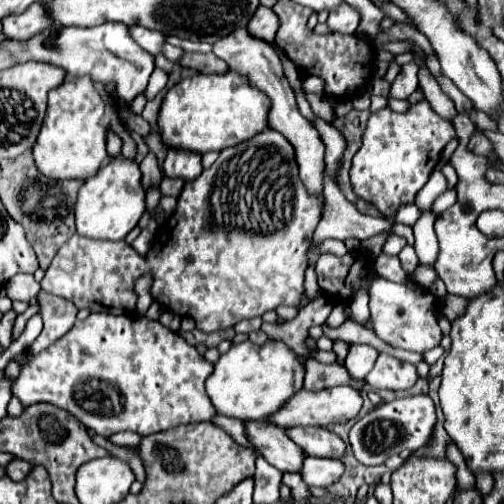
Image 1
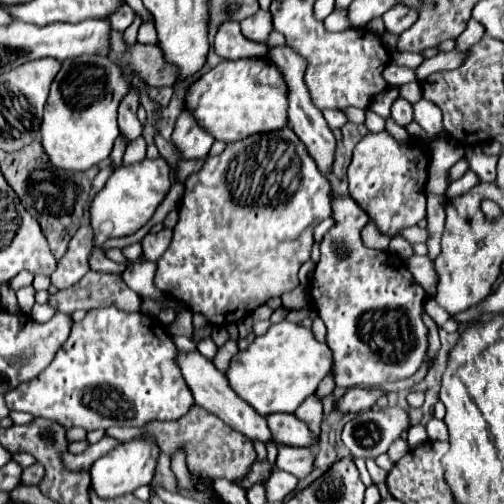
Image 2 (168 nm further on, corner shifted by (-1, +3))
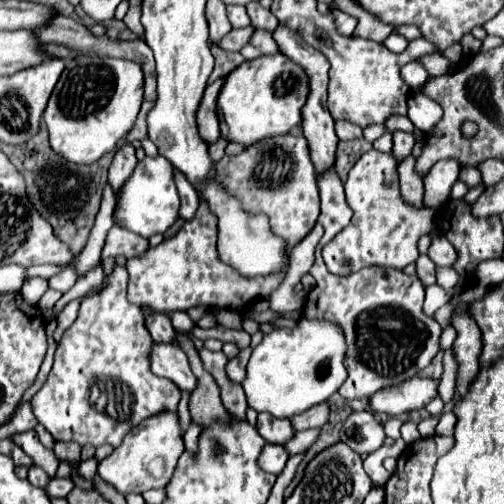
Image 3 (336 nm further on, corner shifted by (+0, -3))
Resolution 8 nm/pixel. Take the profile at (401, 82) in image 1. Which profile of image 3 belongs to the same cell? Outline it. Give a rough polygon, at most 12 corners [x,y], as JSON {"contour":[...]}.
{"contour":[[393,132],[393,156],[403,160],[415,144],[415,136]]}

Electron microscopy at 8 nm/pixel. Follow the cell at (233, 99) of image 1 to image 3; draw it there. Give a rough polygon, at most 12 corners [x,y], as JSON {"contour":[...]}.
{"contour":[[259,56],[221,88],[221,136],[251,146],[301,122],[307,74]]}

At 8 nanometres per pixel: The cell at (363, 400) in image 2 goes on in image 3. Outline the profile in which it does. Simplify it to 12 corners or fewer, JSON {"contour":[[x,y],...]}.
{"contour":[[415,376],[379,390],[375,412],[399,416],[439,396],[439,380]]}

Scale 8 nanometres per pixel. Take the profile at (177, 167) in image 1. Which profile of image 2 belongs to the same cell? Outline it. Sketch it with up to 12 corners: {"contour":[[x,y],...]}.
{"contour":[[186,110],[172,144],[186,160],[206,158],[214,138]]}

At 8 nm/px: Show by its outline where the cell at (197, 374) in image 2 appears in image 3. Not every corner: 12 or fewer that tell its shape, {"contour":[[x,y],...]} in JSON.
{"contour":[[153,342],[151,372],[193,392],[195,376],[177,344]]}

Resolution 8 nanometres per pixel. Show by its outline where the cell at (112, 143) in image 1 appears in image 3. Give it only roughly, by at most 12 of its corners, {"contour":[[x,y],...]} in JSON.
{"contour":[[73,261],[49,279],[49,288],[65,293],[77,281]]}

